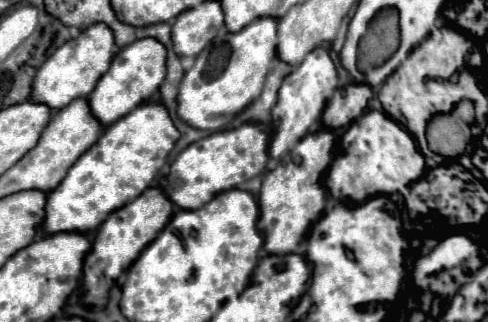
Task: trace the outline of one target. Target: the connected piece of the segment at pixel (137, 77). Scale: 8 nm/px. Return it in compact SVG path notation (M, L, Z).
M152 37L138 39L136 43L122 47L112 59L110 69L100 77L96 89L88 99L92 115L98 117L102 125L114 123L116 119L132 111L138 103L150 99L160 89L164 77L166 77L166 47L158 39Z

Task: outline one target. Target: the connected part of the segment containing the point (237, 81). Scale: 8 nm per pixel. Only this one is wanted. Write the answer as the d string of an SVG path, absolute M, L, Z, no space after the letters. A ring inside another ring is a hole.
M258 17L250 25L246 25L238 33L220 33L204 51L196 57L194 67L184 75L180 83L178 93L178 115L196 129L208 129L218 131L230 123L224 119L232 119L236 113L240 113L246 105L250 105L262 91L266 75L270 71L270 63L276 59L276 45L278 45L278 31L276 31L276 19L274 17Z

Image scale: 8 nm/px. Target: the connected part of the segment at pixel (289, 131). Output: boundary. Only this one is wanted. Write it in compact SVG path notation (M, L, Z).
M316 47L316 51L310 51L306 59L284 79L280 91L278 91L278 103L272 109L272 125L274 135L270 141L270 157L280 157L288 153L308 131L312 125L316 125L322 119L324 107L332 93L338 87L338 71L334 61L330 59L328 51L322 47Z

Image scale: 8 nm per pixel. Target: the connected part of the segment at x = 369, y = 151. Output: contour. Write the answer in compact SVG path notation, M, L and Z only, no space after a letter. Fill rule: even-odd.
M368 111L340 137L340 155L330 165L328 185L338 199L364 201L372 195L390 195L418 179L418 171L426 169L424 155L418 151L414 137L382 111Z

